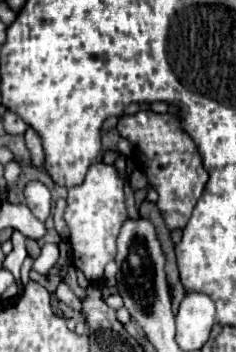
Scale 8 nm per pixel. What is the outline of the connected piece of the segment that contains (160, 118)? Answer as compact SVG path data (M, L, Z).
M140 110L134 116L122 116L118 122L118 132L122 138L136 146L136 164L148 176L152 188L158 192L158 208L170 230L184 228L190 214L204 192L208 182L208 172L202 166L202 158L196 150L194 140L182 128L182 122L174 114L156 114L152 110Z

